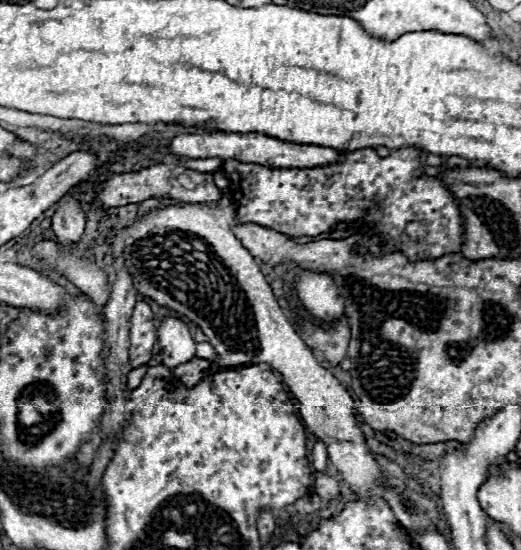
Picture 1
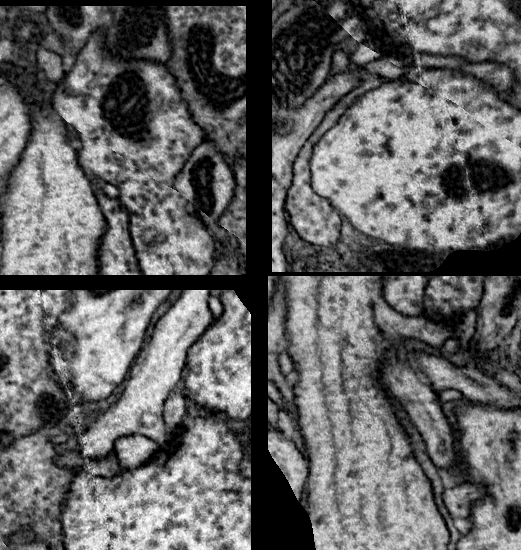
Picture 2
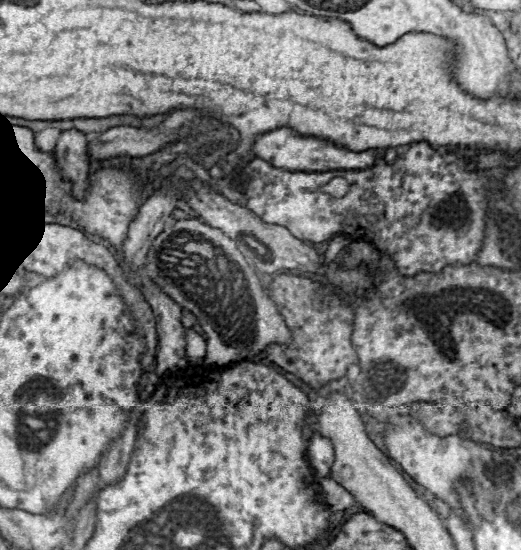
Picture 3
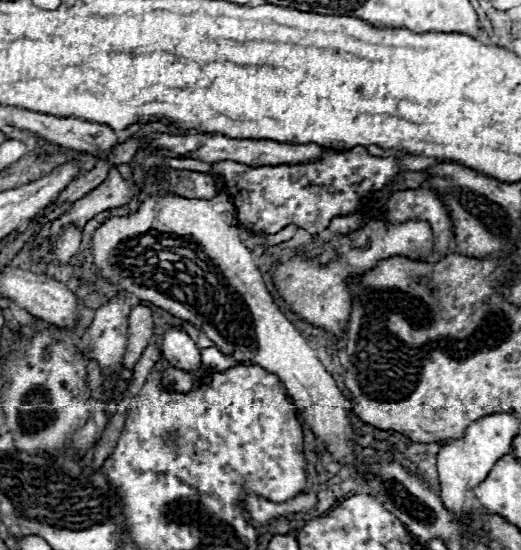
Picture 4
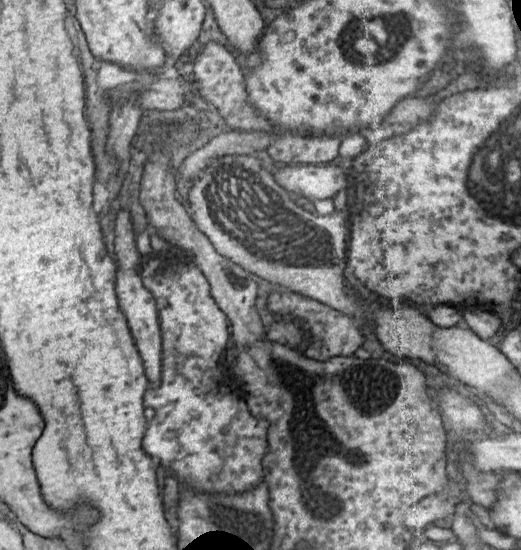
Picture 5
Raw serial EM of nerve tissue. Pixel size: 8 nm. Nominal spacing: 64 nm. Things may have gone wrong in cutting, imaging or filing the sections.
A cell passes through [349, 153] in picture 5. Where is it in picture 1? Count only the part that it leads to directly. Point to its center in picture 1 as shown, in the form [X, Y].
[135, 378]

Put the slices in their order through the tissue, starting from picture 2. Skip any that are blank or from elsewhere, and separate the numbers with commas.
2, 3, 5, 1, 4

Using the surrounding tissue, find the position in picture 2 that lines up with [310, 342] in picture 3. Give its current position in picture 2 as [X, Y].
[31, 492]

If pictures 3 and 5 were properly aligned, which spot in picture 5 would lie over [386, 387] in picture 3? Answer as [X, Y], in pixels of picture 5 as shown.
[384, 388]

